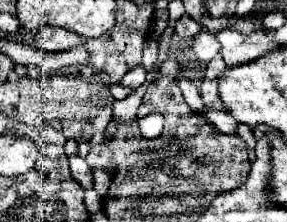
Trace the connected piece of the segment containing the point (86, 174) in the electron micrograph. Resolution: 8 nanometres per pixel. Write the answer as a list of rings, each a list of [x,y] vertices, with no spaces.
[[[71,156],[69,158],[69,164],[71,164],[71,176],[81,184],[81,186],[91,186],[93,184],[93,172],[91,168],[87,166],[87,162],[81,158],[81,156]]]

